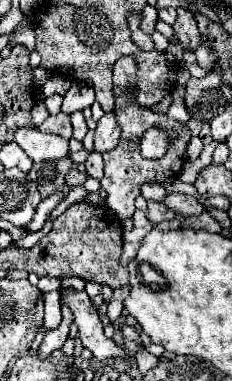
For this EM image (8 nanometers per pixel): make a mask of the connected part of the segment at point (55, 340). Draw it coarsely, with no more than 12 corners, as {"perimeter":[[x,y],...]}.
{"perimeter":[[61,300],[62,319],[57,329],[47,329],[39,355],[49,357],[67,341],[73,323]]}

